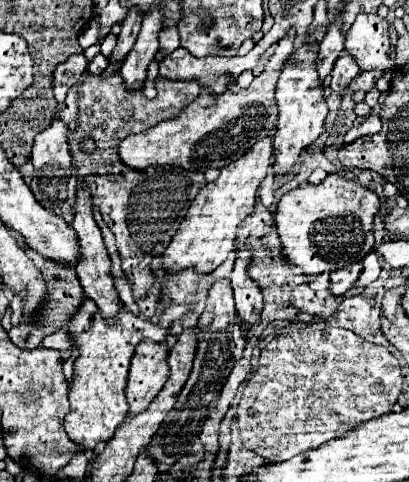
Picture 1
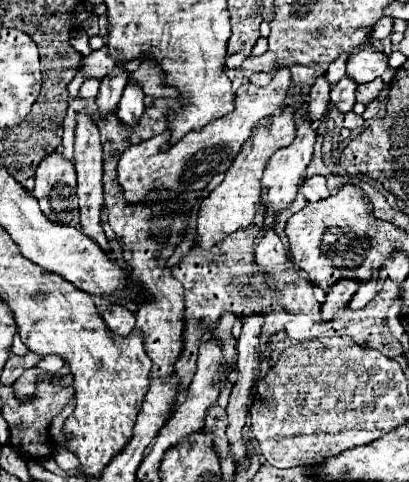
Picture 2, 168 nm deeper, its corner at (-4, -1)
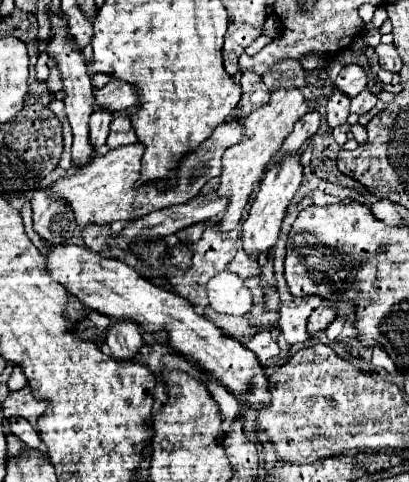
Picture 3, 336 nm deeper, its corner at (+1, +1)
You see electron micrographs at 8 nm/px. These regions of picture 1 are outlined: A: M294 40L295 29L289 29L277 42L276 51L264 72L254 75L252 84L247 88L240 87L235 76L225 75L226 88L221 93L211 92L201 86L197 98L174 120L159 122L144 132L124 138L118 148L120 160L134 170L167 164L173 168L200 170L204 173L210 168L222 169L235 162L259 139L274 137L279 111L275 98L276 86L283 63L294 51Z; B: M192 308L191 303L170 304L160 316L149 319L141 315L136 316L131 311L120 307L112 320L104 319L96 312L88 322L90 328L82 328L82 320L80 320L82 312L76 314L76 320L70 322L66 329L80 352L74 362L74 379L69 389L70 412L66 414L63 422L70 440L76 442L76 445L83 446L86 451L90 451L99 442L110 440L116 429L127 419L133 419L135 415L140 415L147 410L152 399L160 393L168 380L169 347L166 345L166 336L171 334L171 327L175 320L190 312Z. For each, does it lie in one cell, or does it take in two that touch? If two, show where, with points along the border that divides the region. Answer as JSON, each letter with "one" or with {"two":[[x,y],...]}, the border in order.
{"A":"one","B":{"two":[[165,341],[145,339],[134,349],[124,389],[128,406],[124,414],[126,419]]}}

